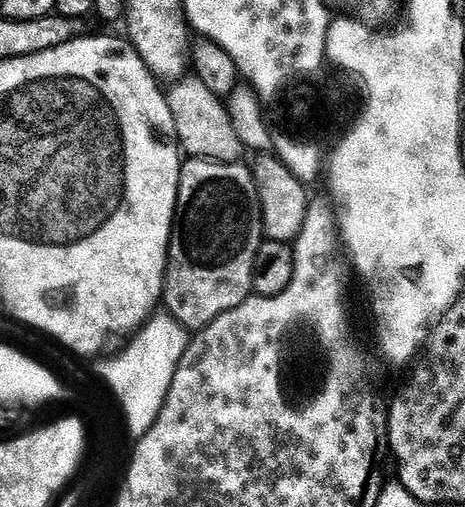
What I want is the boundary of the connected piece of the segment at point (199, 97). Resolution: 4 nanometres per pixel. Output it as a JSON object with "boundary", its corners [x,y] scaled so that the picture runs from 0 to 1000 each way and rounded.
{"boundary":[[[417,148],[398,150],[368,176],[372,179],[363,185],[361,209],[374,227],[378,274],[389,296],[413,314],[510,323],[523,312],[516,308],[529,302],[529,290],[490,225],[488,205]]]}

